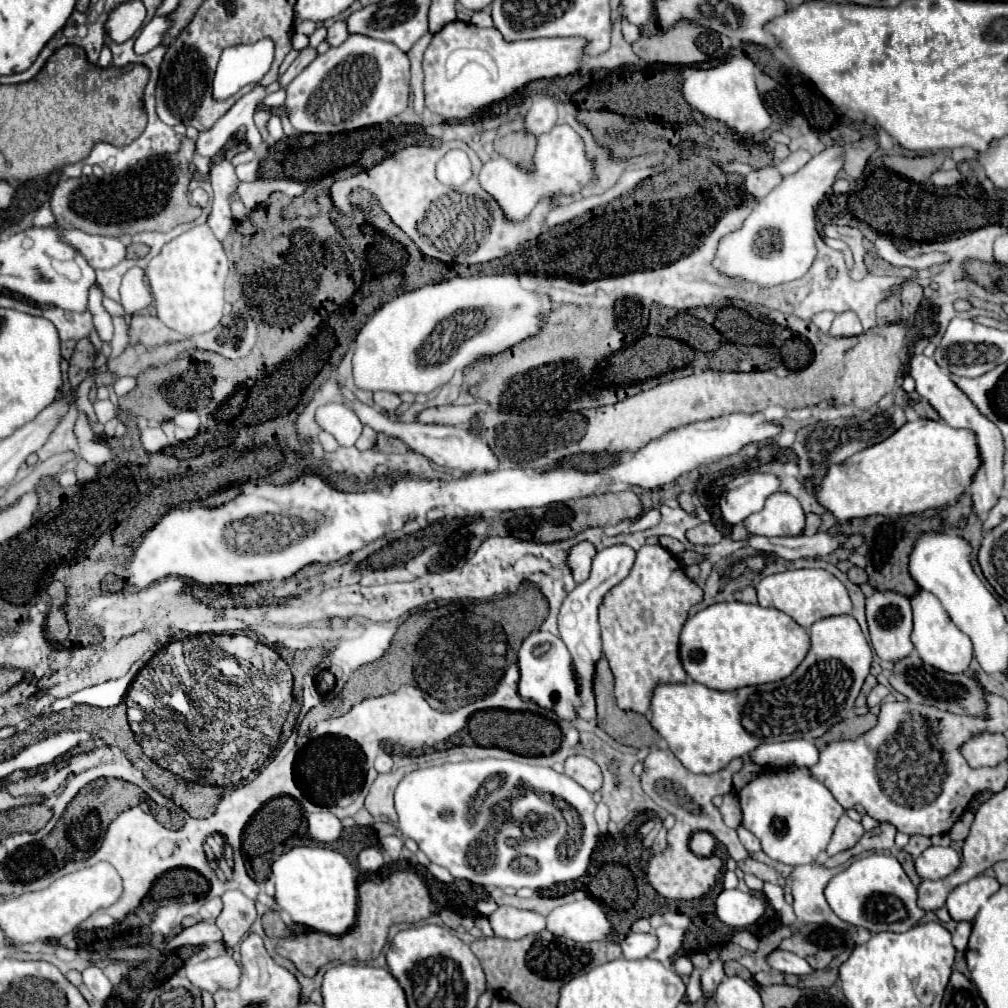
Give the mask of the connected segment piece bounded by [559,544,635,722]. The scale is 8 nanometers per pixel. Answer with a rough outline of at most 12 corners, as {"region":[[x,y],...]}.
{"region":[[635,552],[595,554],[591,576],[563,602],[561,640],[583,706],[595,720],[593,670],[601,658],[597,608],[631,570]]}

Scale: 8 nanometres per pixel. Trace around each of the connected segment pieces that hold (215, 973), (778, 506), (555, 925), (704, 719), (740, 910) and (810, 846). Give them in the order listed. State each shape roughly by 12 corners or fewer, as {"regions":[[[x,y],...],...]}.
{"regions":[[[233,956],[187,966],[187,978],[213,994],[237,988],[241,966]],[[775,492],[745,520],[755,536],[801,536],[805,514]],[[593,898],[555,908],[547,928],[575,942],[607,940],[611,922]],[[853,616],[809,628],[775,684],[661,684],[649,720],[697,774],[853,714],[873,650]],[[723,890],[717,916],[733,928],[747,928],[765,914],[765,900]],[[807,768],[739,792],[743,826],[789,866],[825,852],[839,816]]]}

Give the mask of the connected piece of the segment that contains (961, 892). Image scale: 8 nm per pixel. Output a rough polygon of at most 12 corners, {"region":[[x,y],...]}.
{"region":[[993,876],[959,884],[945,906],[955,922],[971,922],[1001,884]]}

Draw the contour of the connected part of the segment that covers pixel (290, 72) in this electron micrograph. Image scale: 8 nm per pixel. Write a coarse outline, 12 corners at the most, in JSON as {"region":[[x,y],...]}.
{"region":[[305,48],[279,78],[279,86],[287,86],[317,54]]}

